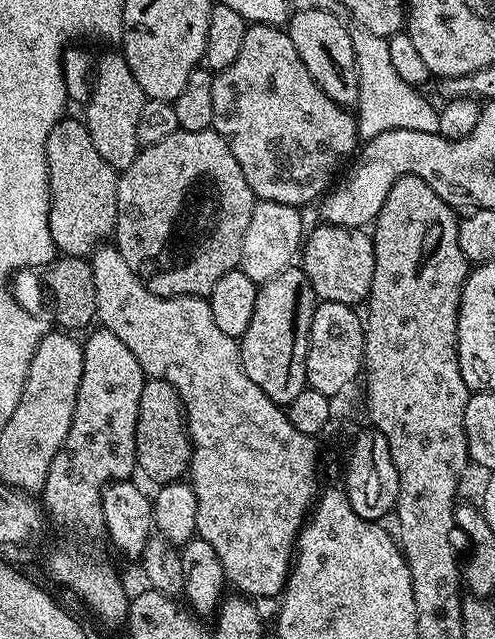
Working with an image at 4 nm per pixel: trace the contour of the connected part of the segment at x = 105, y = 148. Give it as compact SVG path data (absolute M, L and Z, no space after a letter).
M122 57L104 59L95 64L96 80L94 93L86 105L86 122L90 141L94 141L94 149L118 173L125 171L132 164L134 157L142 145L138 141L138 116L142 114L142 105L146 98L142 85L134 81L134 73L130 73L130 65Z

